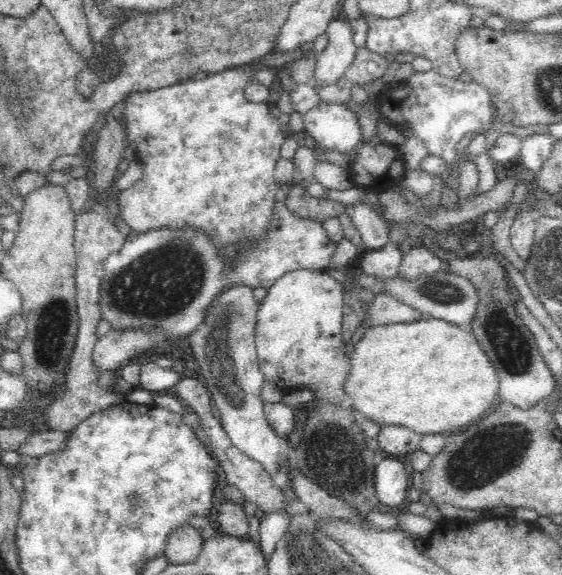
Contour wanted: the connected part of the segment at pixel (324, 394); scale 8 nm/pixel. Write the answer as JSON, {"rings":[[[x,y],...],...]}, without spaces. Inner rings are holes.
{"rings":[[[294,270],[278,278],[257,306],[255,352],[266,381],[280,390],[310,387],[316,402],[344,406],[349,399],[341,382],[349,370],[349,357],[343,344],[344,307],[342,284],[325,270]]]}

